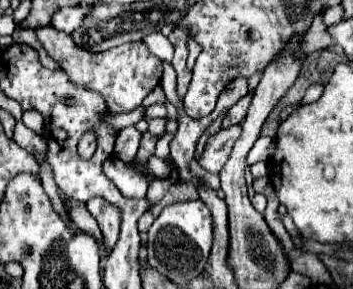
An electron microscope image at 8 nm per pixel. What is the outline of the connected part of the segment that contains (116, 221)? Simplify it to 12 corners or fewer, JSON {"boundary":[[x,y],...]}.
{"boundary":[[98,197],[86,209],[100,225],[106,249],[118,241],[120,209]]}

